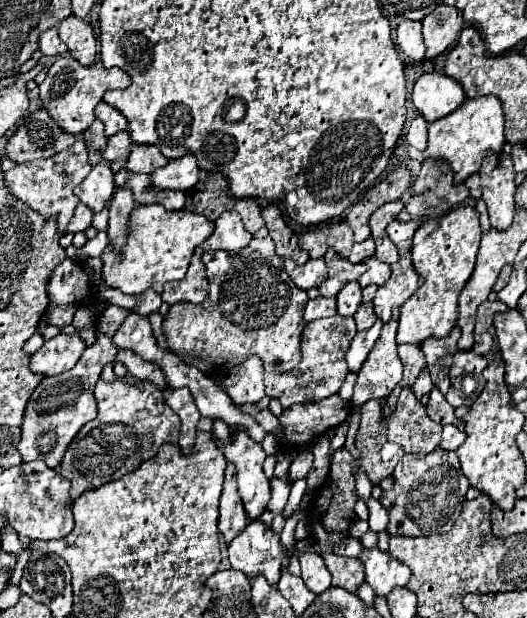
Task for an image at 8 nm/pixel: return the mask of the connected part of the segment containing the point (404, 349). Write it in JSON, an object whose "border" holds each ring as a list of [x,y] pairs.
{"border":[[[399,345],[399,359],[403,363],[403,379],[399,381],[399,389],[403,387],[411,387],[415,383],[415,379],[419,377],[419,373],[425,369],[425,361],[423,361],[423,353],[419,349],[419,345]]]}

